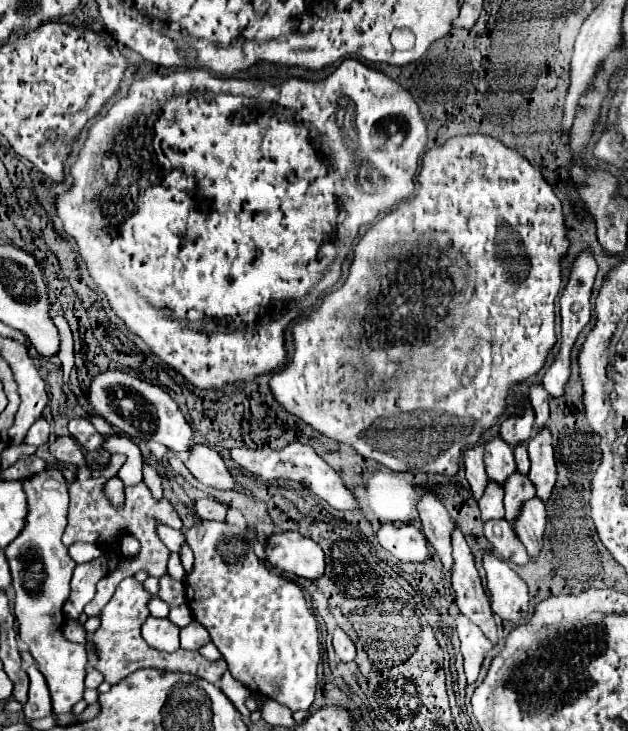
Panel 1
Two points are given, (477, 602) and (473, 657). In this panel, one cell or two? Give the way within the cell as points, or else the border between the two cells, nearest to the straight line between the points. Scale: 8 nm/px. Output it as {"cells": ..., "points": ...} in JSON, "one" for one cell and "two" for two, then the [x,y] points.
{"cells":"two","points":[[458,612],[464,614],[466,618],[469,618],[476,624],[484,633],[484,636],[488,637],[493,647]]}

